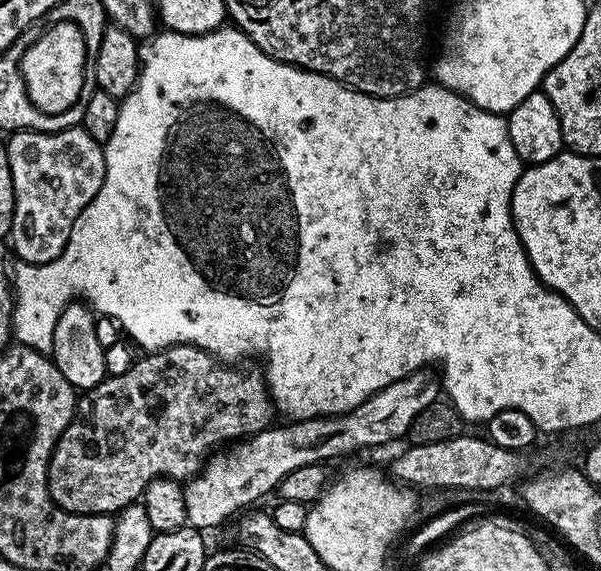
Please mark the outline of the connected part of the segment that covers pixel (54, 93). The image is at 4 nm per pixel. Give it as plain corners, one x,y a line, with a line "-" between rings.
70,21
51,24
42,37
25,51
20,62
27,95
35,107
46,113
60,113
79,102
87,78
86,57
88,48
80,27

